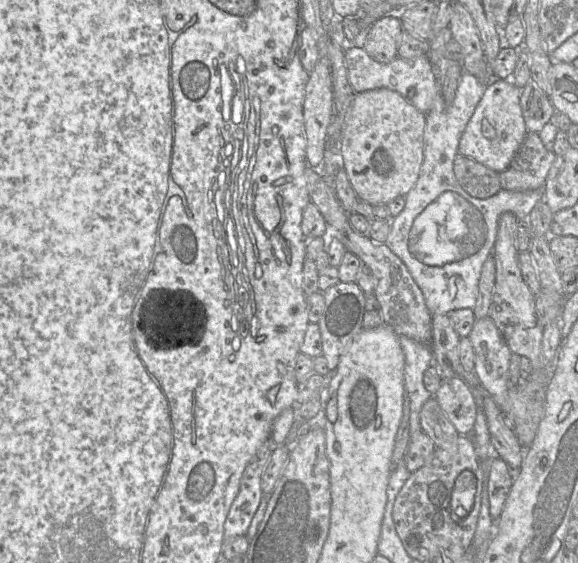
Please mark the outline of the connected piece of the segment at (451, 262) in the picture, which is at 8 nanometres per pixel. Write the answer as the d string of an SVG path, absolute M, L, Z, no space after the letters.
M463 72L455 98L450 105L444 103L441 94L436 96L433 107L425 115L424 158L418 179L405 195L404 209L390 220L390 232L384 243L407 267L422 291L431 315L447 314L458 309L474 309L481 269L486 259L492 256L499 217L505 212L511 212L516 217L527 216L536 203L543 199L543 189L509 191L503 188L489 198L478 199L470 196L459 185L453 171L459 140L483 96L485 87L484 82L472 74Z

